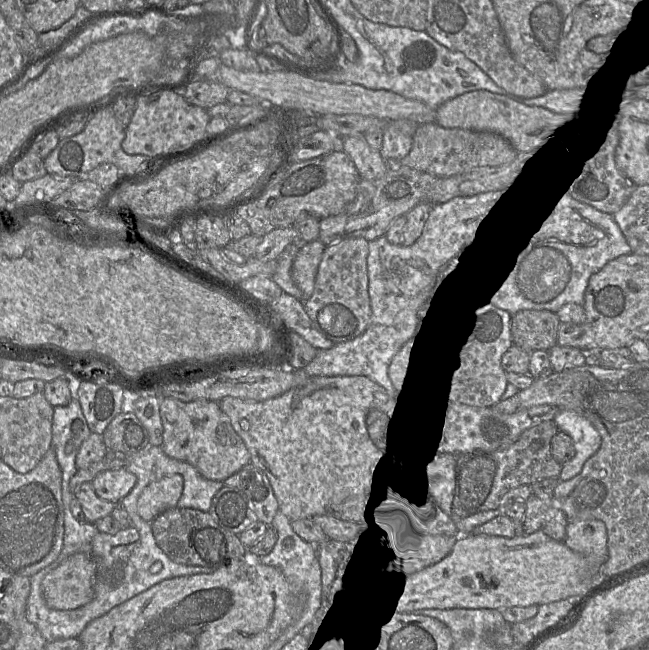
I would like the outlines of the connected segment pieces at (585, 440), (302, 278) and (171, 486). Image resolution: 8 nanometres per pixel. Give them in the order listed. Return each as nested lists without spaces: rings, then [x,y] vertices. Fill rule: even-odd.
[[[559,409],[554,417],[559,430],[567,433],[573,440],[575,456],[562,465],[560,481],[566,481],[579,474],[585,462],[601,446],[601,436],[592,423],[575,411]]]
[[[319,240],[311,241],[294,258],[291,276],[304,298],[310,298],[313,293],[315,277],[325,248]]]
[[[175,474],[147,485],[137,501],[139,516],[147,521],[153,521],[164,511],[174,508],[182,495],[183,477]]]

